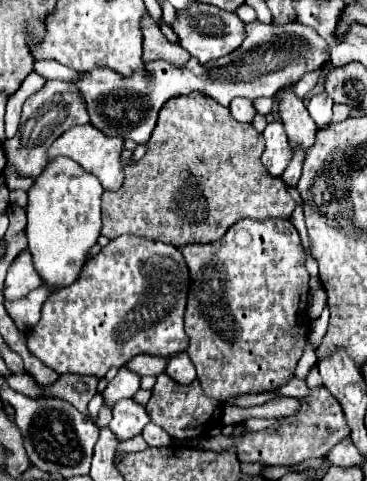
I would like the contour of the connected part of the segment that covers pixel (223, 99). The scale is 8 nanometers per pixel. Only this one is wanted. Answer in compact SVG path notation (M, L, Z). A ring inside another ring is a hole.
M259 20L247 24L247 38L239 50L215 60L201 64L197 58L191 58L185 66L171 66L167 62L153 62L145 64L149 78L135 74L131 78L119 78L113 70L99 68L93 72L85 72L81 80L73 80L79 86L91 122L103 130L107 136L121 136L125 140L133 140L143 144L149 140L157 112L161 110L163 102L173 96L201 92L217 100L221 106L229 106L229 102L237 96L245 98L261 98L261 96L275 96L279 90L285 90L299 82L307 72L319 70L329 62L329 46L327 42L315 34L305 24L289 22L283 26L263 24Z

